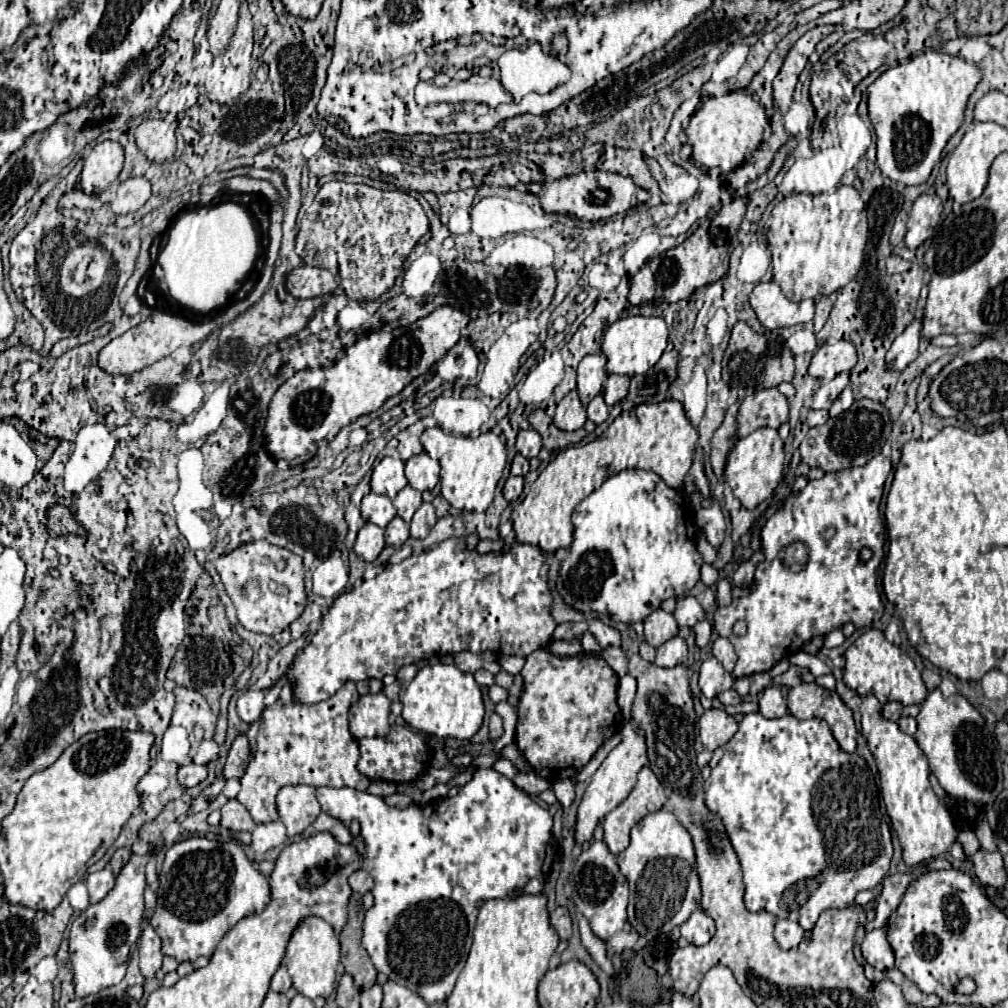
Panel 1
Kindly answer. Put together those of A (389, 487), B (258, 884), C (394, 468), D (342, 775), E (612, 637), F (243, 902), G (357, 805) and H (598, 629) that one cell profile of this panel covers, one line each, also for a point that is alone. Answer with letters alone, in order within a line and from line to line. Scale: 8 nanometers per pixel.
A C
B F
D
E H
G

